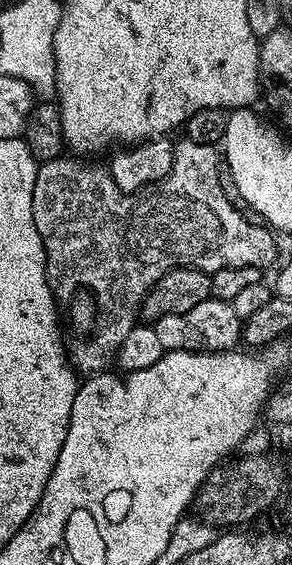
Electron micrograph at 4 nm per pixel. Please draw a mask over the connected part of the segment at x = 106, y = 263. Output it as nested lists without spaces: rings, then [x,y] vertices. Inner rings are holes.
[[[180,139],[174,142],[174,153],[172,155],[172,167],[164,178],[151,185],[146,185],[135,193],[123,193],[121,188],[117,187],[117,183],[111,178],[111,173],[107,167],[103,165],[90,165],[90,160],[76,159],[71,155],[62,155],[53,158],[52,161],[44,161],[39,165],[37,171],[37,179],[33,183],[33,223],[37,227],[37,235],[41,235],[41,243],[45,251],[45,259],[47,260],[47,282],[51,288],[51,292],[56,298],[71,299],[80,291],[87,290],[93,294],[94,307],[97,316],[94,319],[93,332],[88,341],[80,343],[76,349],[73,349],[73,365],[80,374],[94,375],[102,373],[108,368],[109,363],[112,364],[113,358],[126,341],[126,337],[130,332],[135,331],[137,322],[141,317],[141,306],[143,300],[147,297],[147,292],[153,288],[159,280],[171,269],[186,267],[188,269],[199,269],[202,273],[212,275],[222,268],[259,268],[266,270],[267,265],[271,265],[275,261],[275,237],[266,224],[256,223],[245,219],[242,208],[233,204],[226,195],[221,191],[221,183],[217,183],[217,163],[221,160],[220,154],[214,145],[202,145],[201,143],[193,143],[186,139]]]

